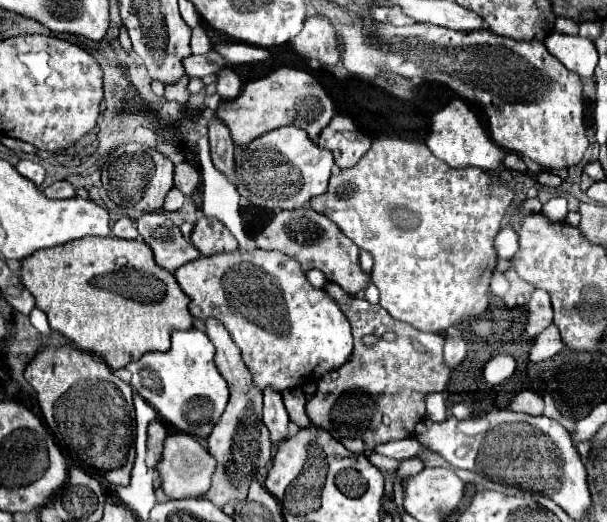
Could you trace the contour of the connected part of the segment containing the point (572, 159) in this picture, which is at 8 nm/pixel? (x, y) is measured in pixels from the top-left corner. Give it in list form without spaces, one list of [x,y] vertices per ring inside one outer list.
[[[377,22],[373,26],[361,26],[361,24],[345,24],[345,26],[341,26],[339,28],[339,44],[341,44],[341,62],[355,76],[375,78],[379,74],[397,74],[397,76],[403,76],[403,78],[423,78],[423,80],[429,80],[429,82],[439,82],[439,84],[449,86],[461,98],[475,98],[485,108],[485,114],[489,118],[489,134],[491,134],[493,142],[503,150],[511,150],[511,152],[517,152],[519,156],[531,158],[533,162],[537,162],[545,170],[549,170],[549,168],[571,168],[571,166],[581,162],[583,154],[589,148],[589,140],[585,136],[585,126],[583,126],[583,94],[581,94],[583,84],[581,84],[581,78],[577,74],[569,72],[555,56],[551,56],[541,40],[529,40],[529,42],[525,42],[525,40],[509,40],[509,38],[497,36],[497,34],[493,34],[489,30],[459,32],[459,30],[451,30],[451,28],[443,28],[443,26],[435,26],[435,24],[411,24],[411,26],[397,28],[397,26],[389,24],[389,22]]]

